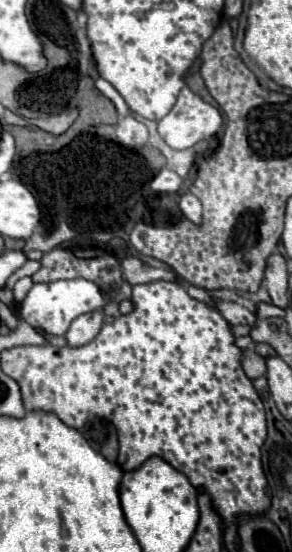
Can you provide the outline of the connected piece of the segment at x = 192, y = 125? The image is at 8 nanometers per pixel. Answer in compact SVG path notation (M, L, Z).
M183 86L171 112L159 120L159 134L171 148L185 150L211 138L221 124L219 110Z

